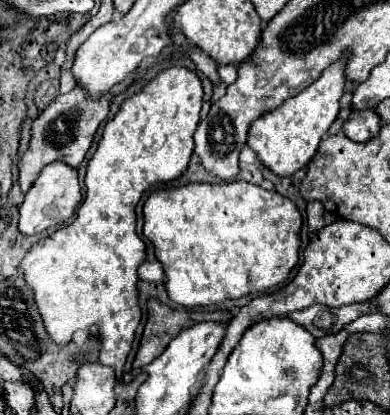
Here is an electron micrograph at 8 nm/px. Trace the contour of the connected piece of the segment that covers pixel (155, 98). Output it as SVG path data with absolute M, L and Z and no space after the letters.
M172 66L162 70L156 78L146 82L142 90L126 98L118 114L106 124L100 138L98 150L94 152L86 176L84 176L84 202L78 208L78 216L72 224L58 228L52 236L40 240L20 262L20 270L28 286L34 290L38 312L46 324L50 338L56 344L68 344L72 334L80 328L98 328L102 338L100 364L116 370L122 376L122 368L128 352L132 350L132 340L140 324L138 308L138 266L146 260L146 246L136 234L136 204L144 190L158 182L170 182L178 178L194 152L194 130L198 126L198 114L202 108L202 84L200 78L184 66Z

